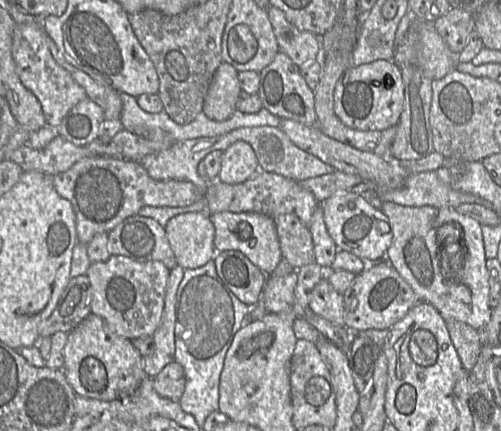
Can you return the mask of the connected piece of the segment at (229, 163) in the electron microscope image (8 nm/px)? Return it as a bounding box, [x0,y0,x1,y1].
[218,141,260,184]

